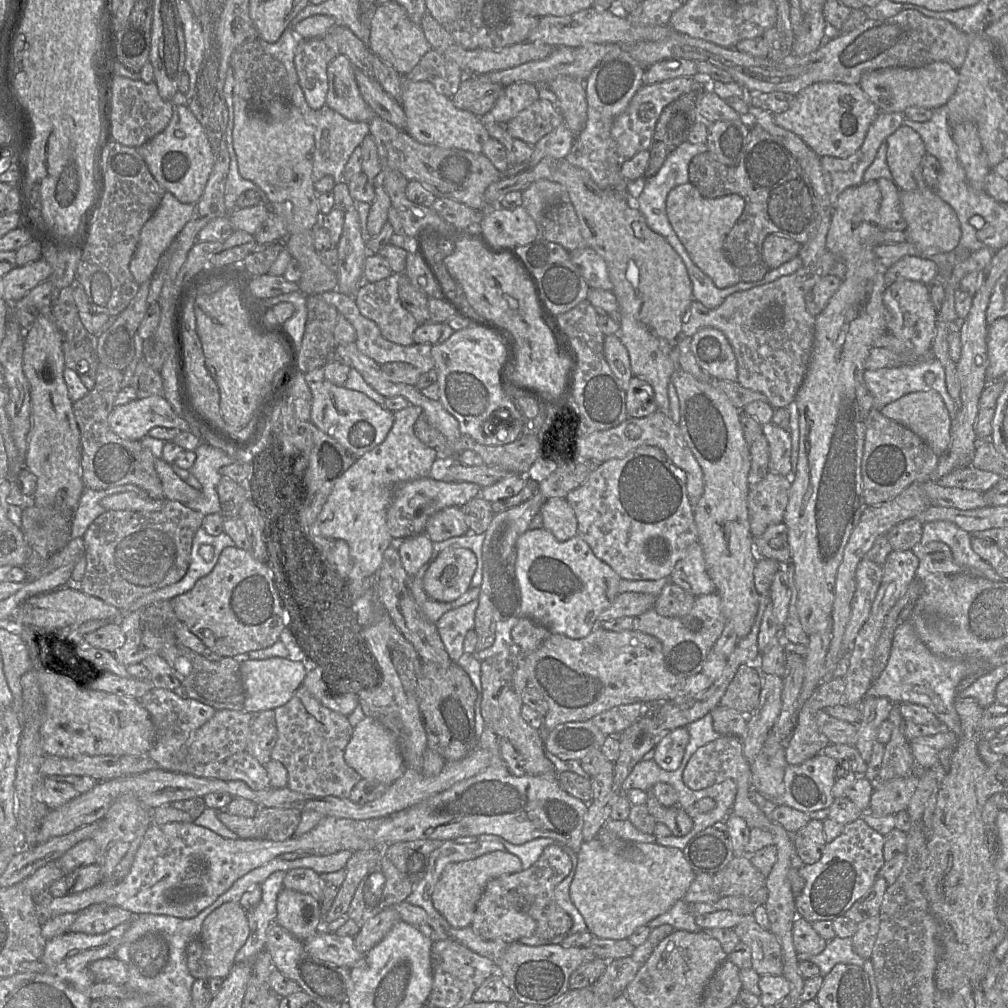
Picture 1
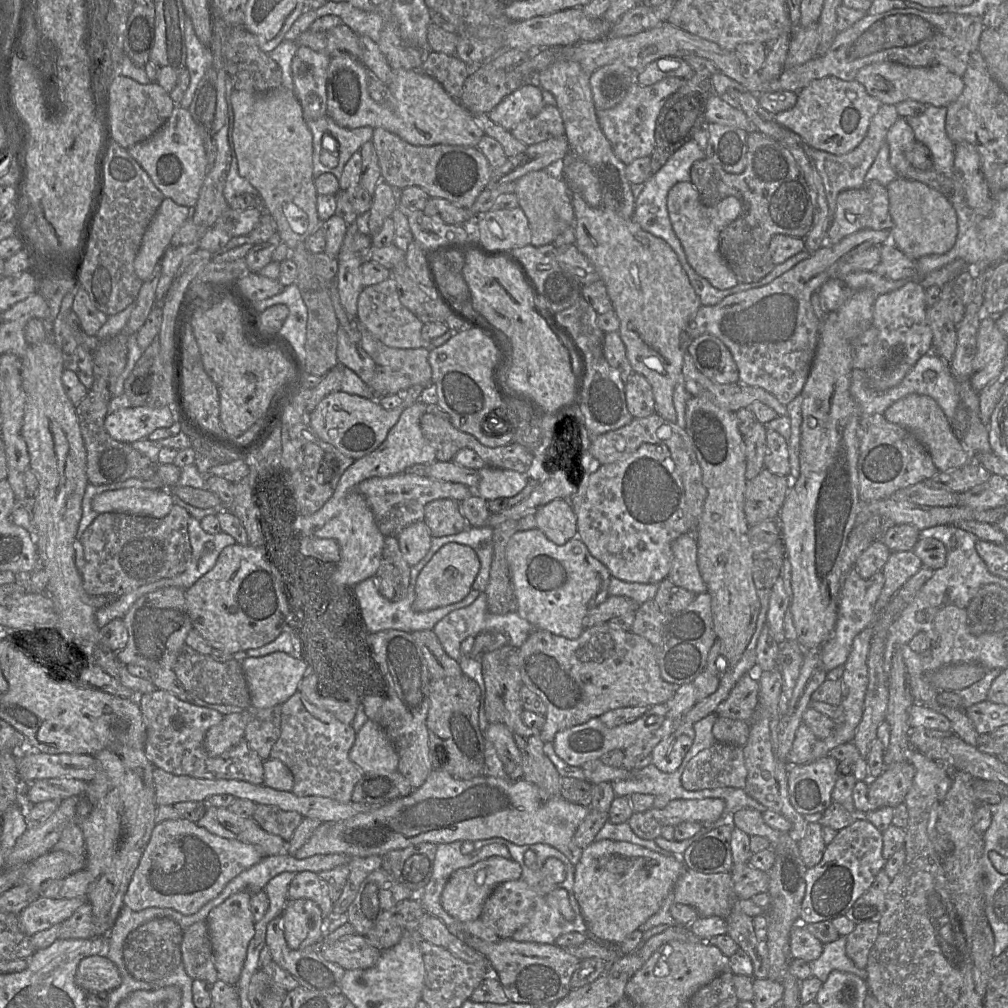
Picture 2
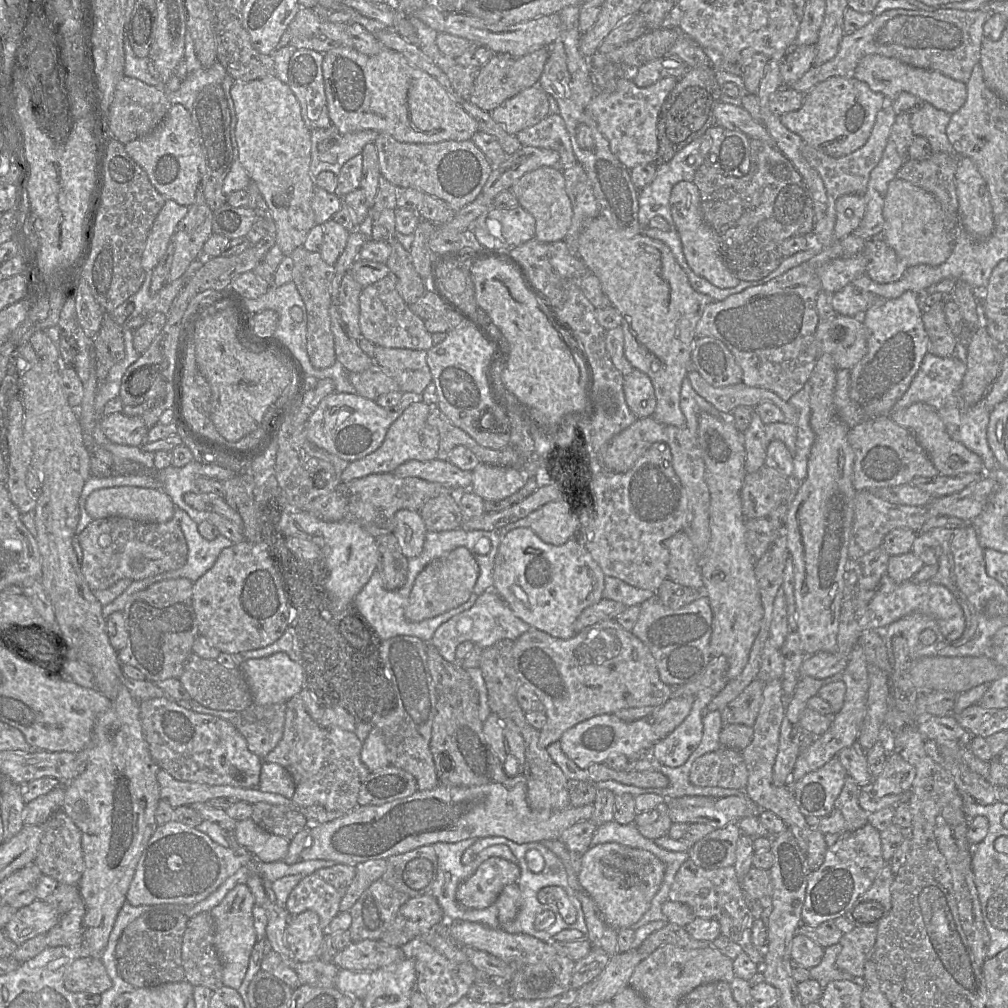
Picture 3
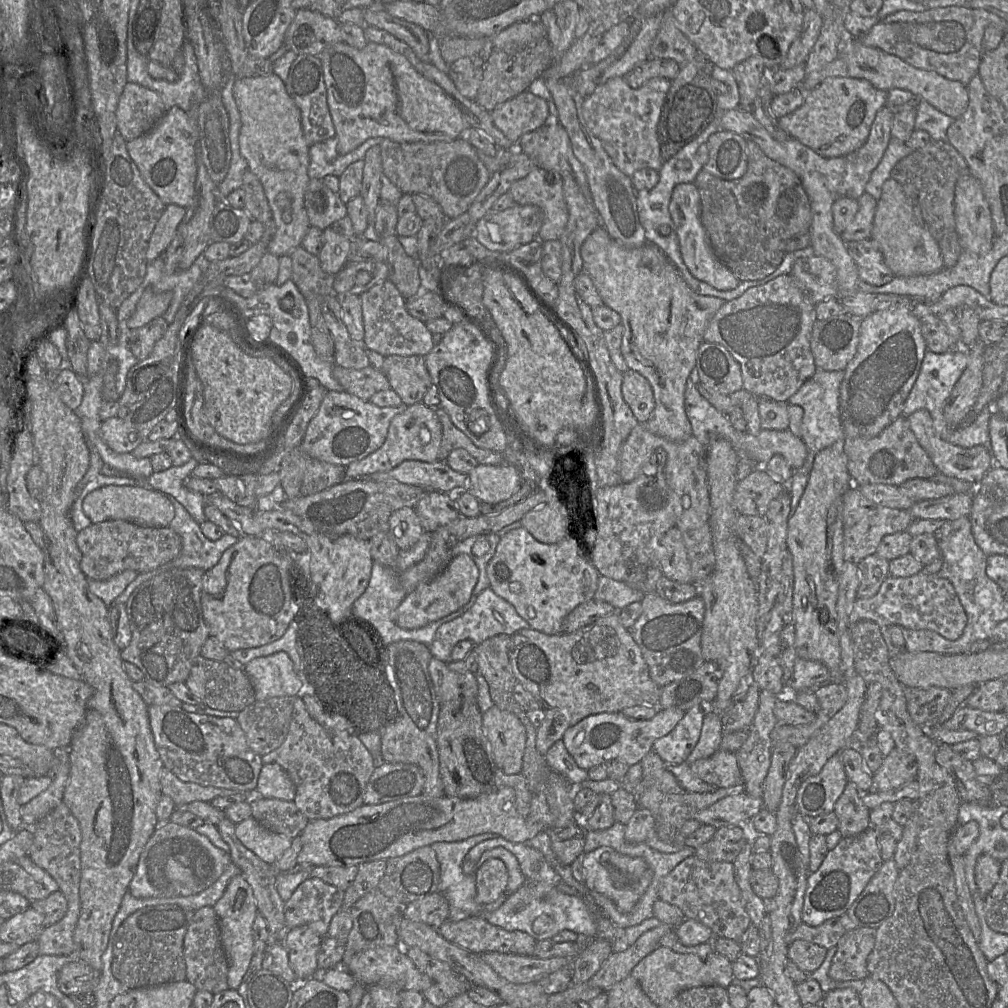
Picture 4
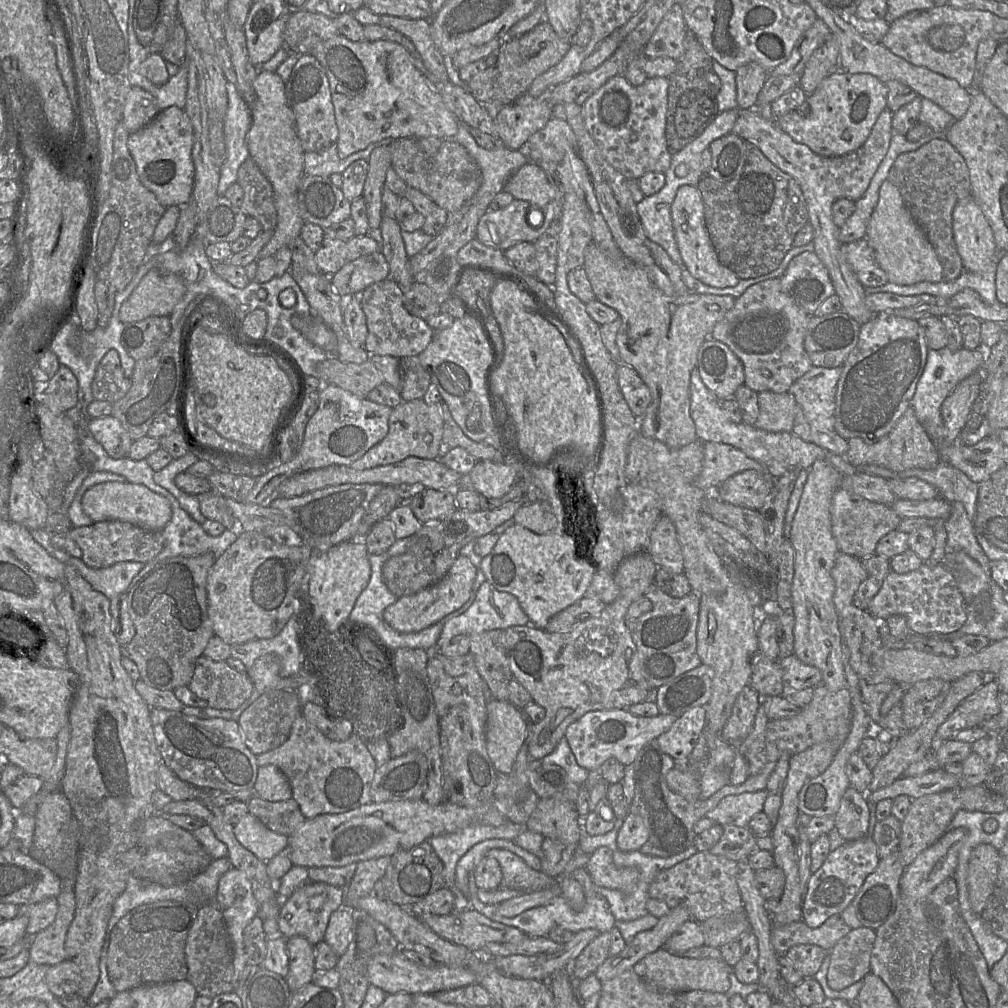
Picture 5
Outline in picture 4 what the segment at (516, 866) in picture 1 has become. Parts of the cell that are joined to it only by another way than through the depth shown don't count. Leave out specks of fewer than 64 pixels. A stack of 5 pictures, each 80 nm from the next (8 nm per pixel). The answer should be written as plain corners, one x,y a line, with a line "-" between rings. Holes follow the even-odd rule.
492,858
476,871
475,900
480,905
495,902
507,893
508,870
501,859

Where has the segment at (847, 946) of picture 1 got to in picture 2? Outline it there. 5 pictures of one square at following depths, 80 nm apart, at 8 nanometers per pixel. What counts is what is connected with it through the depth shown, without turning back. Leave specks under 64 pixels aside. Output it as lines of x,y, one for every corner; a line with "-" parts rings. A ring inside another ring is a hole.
840,936
837,940
824,944
821,956
809,963
812,975
824,983
829,974
834,971
853,973
866,981
866,969
858,968
846,955
846,936

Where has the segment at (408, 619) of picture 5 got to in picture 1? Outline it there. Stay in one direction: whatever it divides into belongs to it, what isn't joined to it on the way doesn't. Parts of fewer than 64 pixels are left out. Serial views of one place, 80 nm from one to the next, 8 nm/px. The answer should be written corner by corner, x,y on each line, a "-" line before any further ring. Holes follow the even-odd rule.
463,547
442,550
423,576
426,595
437,602
452,602
469,588
477,569
475,553

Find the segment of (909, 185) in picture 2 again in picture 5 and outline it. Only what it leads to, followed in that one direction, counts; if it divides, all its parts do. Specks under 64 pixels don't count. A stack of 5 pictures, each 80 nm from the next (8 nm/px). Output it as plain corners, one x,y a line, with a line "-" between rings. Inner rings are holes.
889,179
884,180
879,188
878,201
869,219
865,238
874,250
876,261
886,273
888,282
912,285
943,280
935,250
910,214
898,188

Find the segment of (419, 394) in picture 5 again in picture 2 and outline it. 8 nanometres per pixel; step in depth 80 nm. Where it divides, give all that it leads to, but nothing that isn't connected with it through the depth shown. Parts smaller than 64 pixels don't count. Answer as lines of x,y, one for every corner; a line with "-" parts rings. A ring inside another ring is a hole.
356,318
360,332
360,345
373,359
376,365
387,366
403,372
412,385
429,385
432,383
432,369
428,361
429,349
398,348
388,346
372,335

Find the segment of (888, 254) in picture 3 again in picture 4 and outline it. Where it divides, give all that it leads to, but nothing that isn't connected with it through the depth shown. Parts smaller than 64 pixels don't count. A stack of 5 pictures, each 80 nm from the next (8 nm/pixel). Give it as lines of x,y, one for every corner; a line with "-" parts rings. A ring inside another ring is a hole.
871,238
848,242
847,249
856,264
860,280
882,286
895,277
885,264
880,248

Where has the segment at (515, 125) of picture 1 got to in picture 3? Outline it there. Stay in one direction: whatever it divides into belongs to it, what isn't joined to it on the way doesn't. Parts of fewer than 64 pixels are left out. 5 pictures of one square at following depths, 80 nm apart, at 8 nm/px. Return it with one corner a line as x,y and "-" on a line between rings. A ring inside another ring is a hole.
549,114
534,126
519,131
516,135
522,146
552,149
559,153
557,168
561,171
578,163
569,133
559,114

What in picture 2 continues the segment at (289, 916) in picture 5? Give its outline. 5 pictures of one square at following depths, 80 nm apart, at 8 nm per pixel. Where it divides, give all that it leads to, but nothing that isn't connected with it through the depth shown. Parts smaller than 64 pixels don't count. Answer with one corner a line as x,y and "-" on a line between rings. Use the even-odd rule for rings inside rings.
302,871
295,874
287,890
287,900
301,898
314,901
324,919
331,915
334,903
329,897
329,885
317,873

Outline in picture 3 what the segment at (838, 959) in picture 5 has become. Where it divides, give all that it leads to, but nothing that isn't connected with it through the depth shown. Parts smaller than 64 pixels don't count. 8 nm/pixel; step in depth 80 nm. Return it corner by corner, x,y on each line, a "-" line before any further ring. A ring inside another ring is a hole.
855,926
852,931
843,934
839,941
842,949
836,959
837,968
853,976
864,977
866,956
876,938
875,926

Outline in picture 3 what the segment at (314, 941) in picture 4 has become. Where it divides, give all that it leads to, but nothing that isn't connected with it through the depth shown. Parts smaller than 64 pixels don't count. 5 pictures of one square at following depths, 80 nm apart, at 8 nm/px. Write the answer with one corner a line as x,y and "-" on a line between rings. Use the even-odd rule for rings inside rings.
306,910
290,916
284,932
285,944
298,962
318,958
324,931
319,926
318,915

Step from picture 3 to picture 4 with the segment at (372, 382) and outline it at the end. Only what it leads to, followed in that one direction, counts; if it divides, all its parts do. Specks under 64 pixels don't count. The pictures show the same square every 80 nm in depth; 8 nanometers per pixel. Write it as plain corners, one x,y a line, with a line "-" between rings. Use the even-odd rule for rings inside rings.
334,365
332,375
345,392
364,401
370,401
371,397
379,391
390,389
386,375
371,365
361,370

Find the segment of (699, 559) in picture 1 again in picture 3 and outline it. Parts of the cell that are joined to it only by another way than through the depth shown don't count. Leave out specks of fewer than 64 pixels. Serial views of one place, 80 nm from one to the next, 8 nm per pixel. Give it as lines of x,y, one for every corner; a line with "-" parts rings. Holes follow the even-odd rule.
679,531
664,540
663,546
669,550
670,554
667,578
680,585
703,590
698,559
688,535

